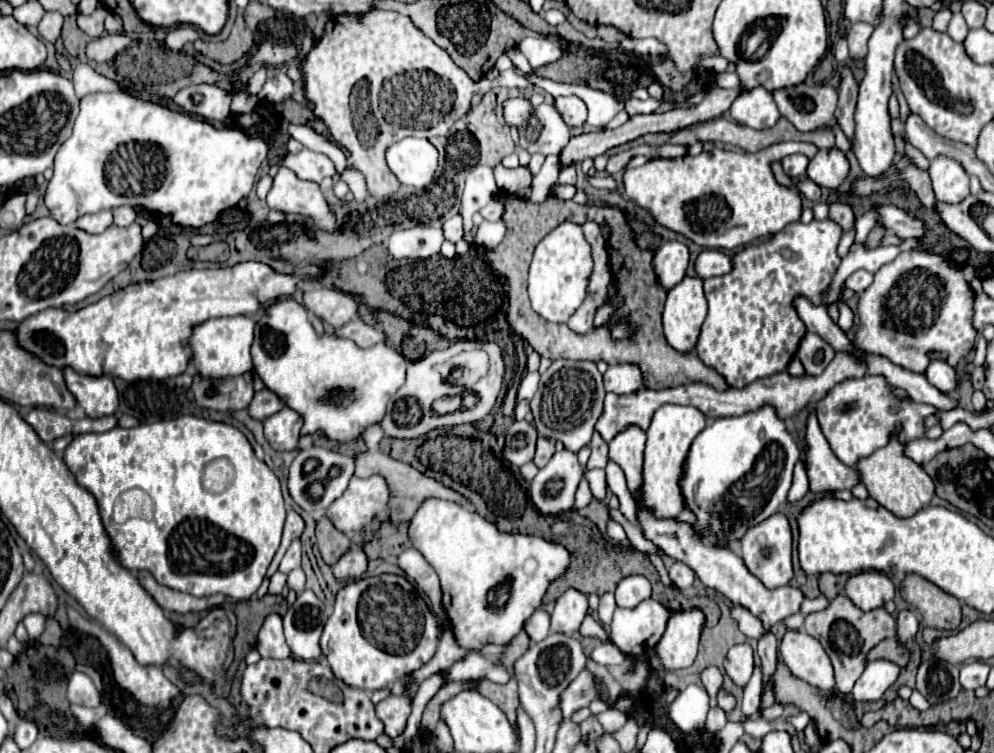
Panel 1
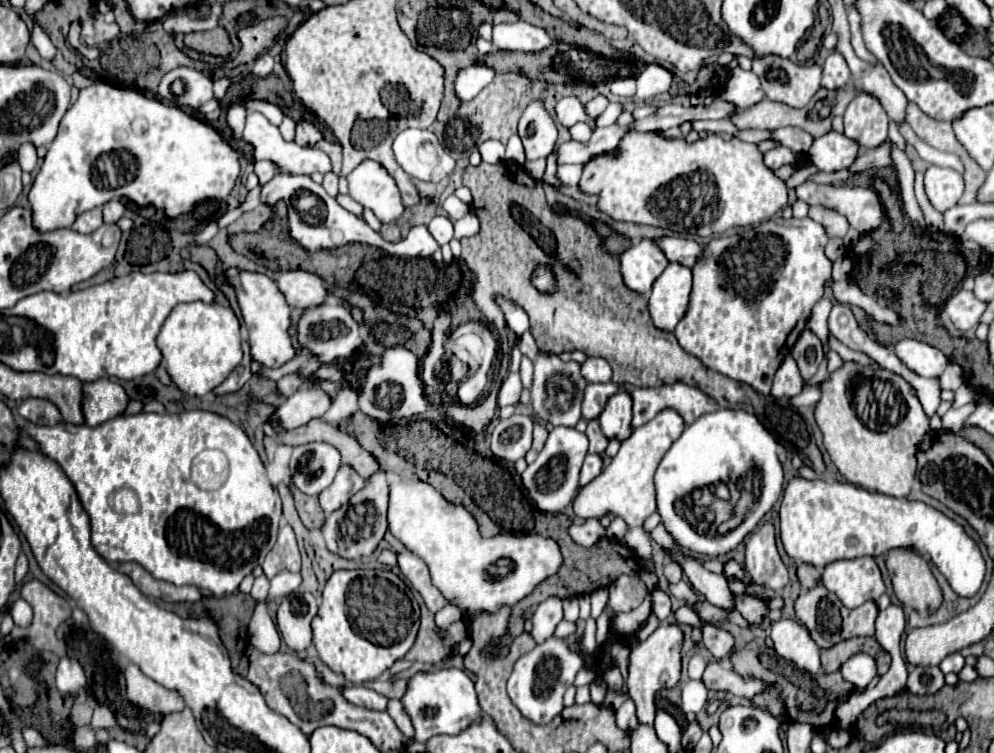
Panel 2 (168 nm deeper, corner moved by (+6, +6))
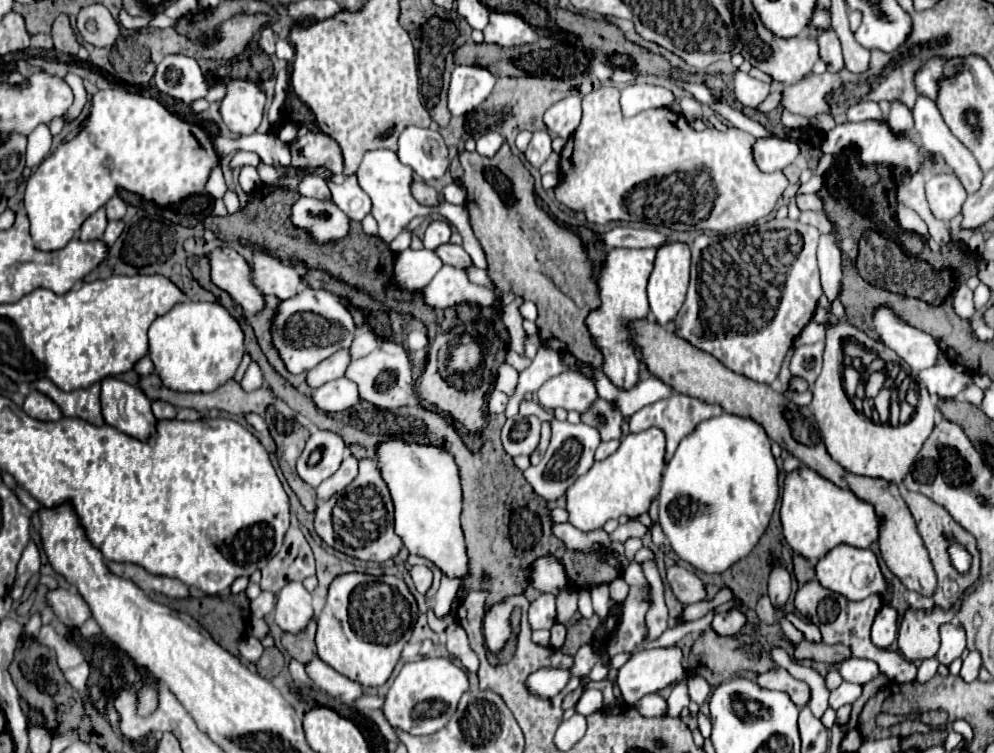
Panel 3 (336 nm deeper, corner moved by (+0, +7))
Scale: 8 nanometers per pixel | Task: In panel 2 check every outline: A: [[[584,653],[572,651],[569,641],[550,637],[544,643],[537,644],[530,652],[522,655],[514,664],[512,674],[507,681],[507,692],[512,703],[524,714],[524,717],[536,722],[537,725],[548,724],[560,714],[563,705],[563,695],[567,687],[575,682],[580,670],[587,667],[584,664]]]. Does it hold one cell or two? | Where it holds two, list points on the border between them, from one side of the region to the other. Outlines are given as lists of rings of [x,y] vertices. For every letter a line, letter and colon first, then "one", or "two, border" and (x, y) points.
A: one

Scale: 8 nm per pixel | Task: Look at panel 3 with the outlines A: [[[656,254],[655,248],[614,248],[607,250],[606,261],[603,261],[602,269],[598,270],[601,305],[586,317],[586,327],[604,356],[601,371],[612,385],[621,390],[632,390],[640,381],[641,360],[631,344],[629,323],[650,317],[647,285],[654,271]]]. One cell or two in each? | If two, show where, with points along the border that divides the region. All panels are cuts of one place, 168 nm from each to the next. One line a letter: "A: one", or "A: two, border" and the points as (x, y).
A: one

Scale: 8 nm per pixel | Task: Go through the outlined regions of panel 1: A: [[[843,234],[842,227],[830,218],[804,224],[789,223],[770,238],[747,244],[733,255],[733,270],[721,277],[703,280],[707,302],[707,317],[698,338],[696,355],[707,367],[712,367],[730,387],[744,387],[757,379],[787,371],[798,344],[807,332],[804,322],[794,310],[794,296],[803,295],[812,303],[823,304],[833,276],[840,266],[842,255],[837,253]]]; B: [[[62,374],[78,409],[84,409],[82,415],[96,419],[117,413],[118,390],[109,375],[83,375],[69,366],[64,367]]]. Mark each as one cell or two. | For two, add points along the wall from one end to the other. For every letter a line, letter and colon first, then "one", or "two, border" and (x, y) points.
A: one
B: one

